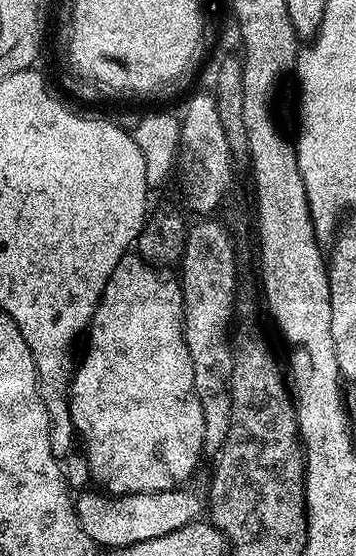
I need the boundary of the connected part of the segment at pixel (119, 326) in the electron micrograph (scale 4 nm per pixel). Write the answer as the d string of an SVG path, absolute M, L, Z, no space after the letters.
M135 253L124 254L123 260L113 269L109 281L103 290L97 309L91 318L91 326L85 332L87 348L82 348L75 374L71 380L69 392L69 420L77 430L83 431L83 447L91 478L106 494L113 496L153 493L154 491L174 491L176 487L186 484L187 478L195 471L199 458L205 455L203 437L205 435L205 417L201 417L201 401L195 395L193 381L193 361L189 349L183 340L183 288L178 278L170 279L158 266Z

